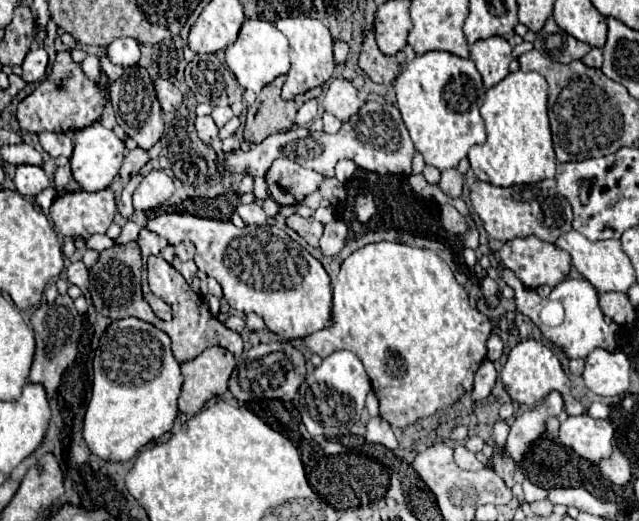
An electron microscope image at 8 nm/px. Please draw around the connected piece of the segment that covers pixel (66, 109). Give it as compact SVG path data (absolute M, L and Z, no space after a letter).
M69 50L57 52L57 58L51 66L51 74L35 86L35 90L25 96L17 106L17 120L21 130L39 134L39 132L69 132L83 130L101 118L103 106L107 104L109 78L101 70L99 82L93 82L85 76L79 62L71 58Z

